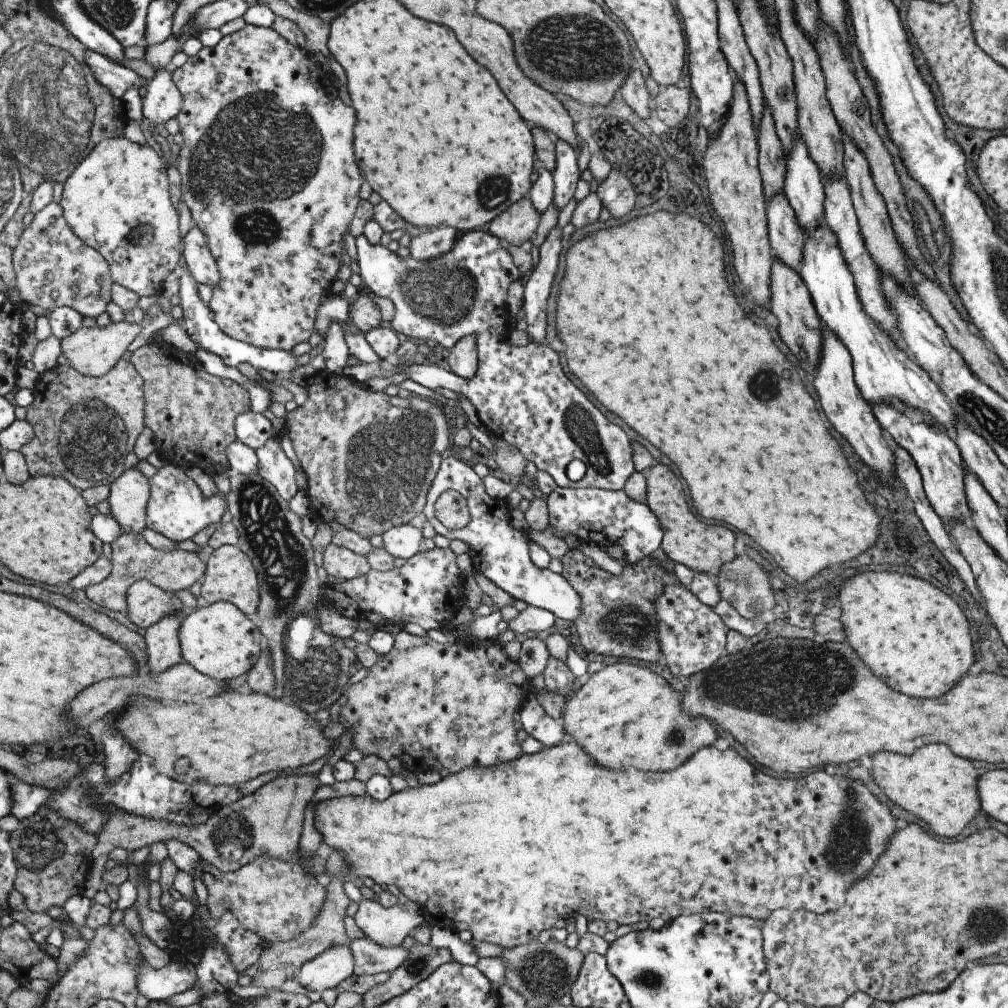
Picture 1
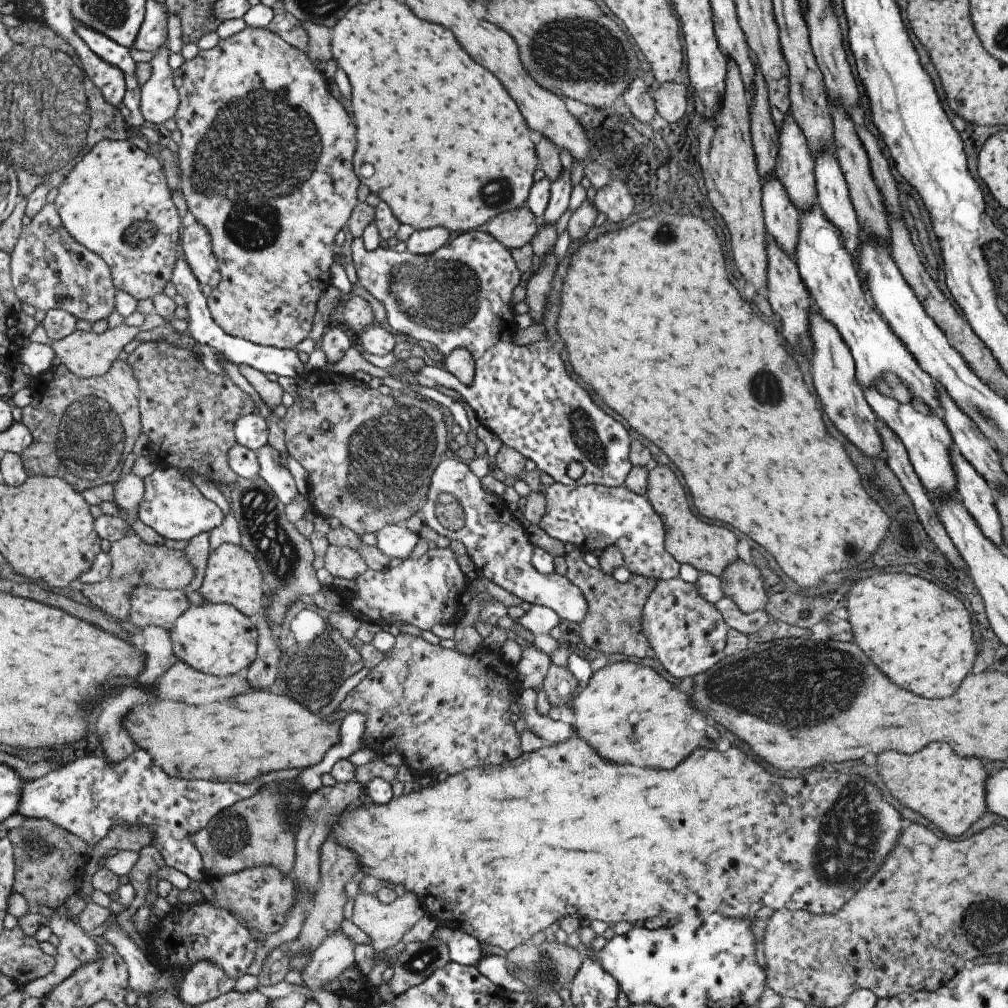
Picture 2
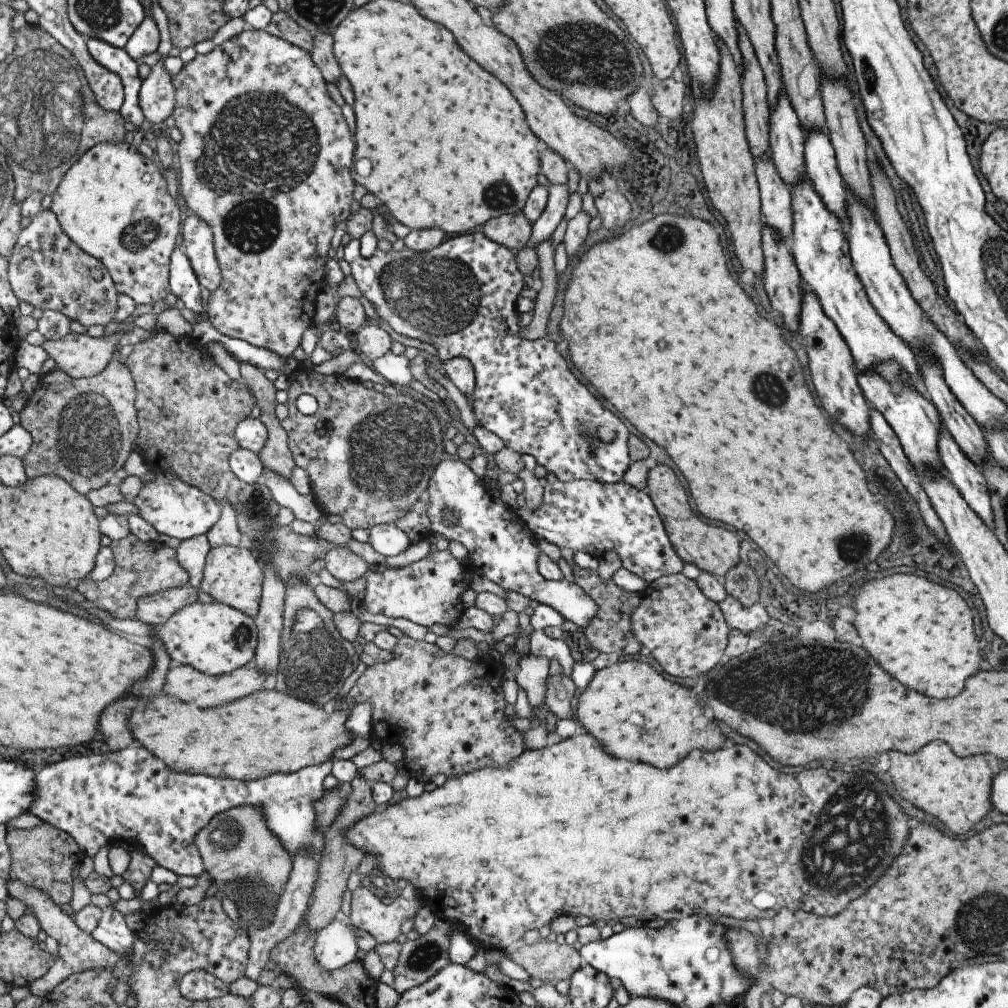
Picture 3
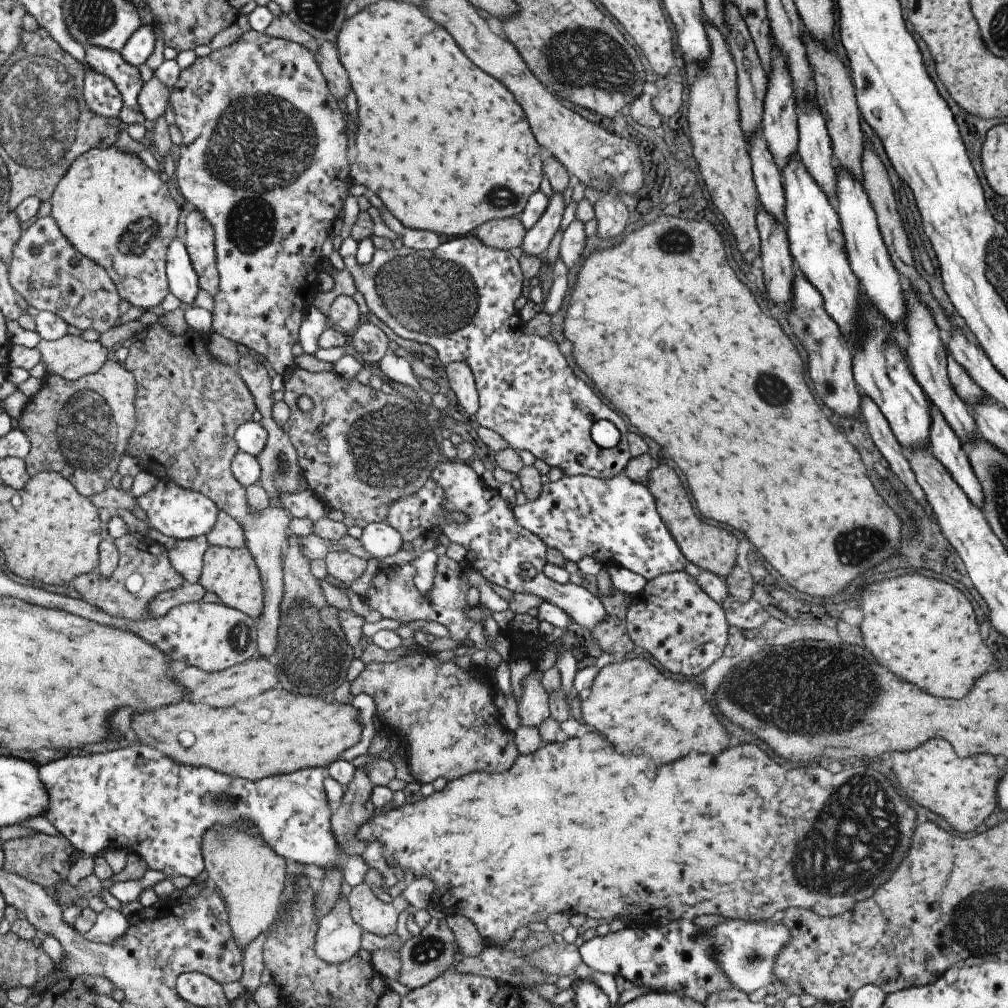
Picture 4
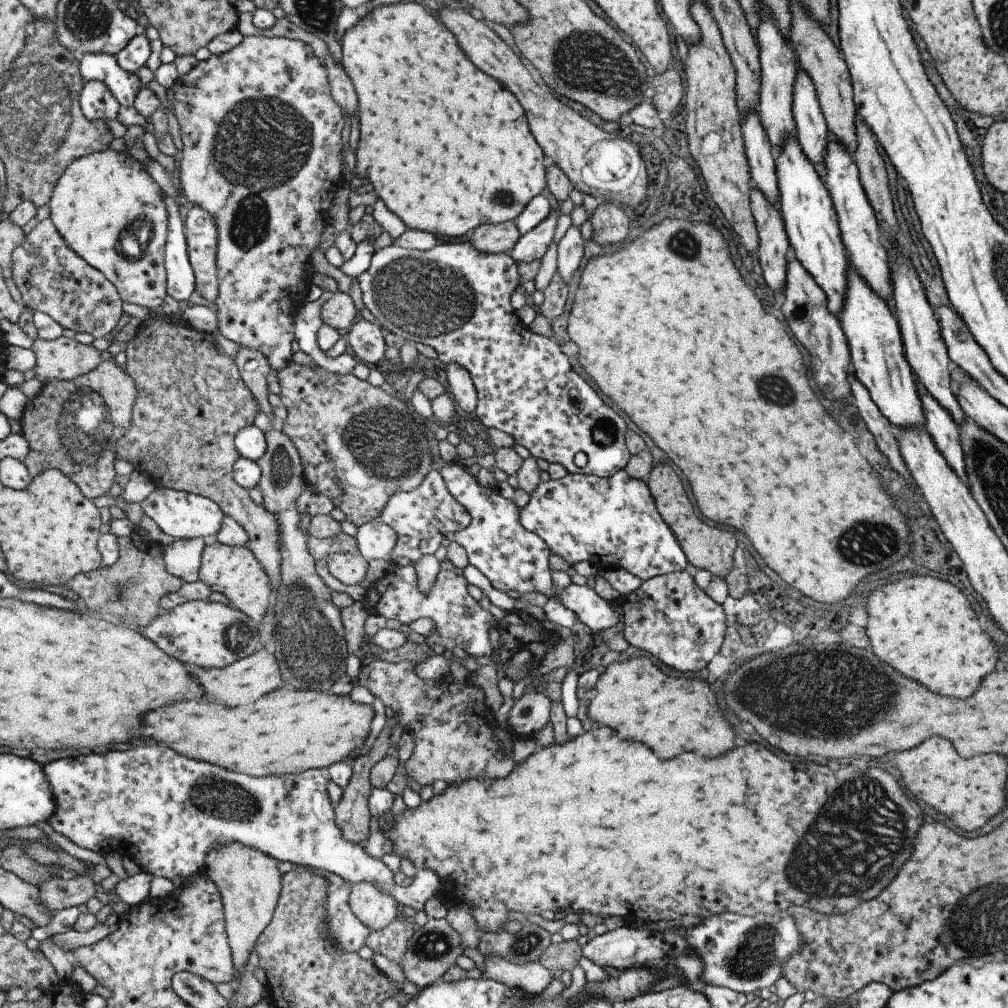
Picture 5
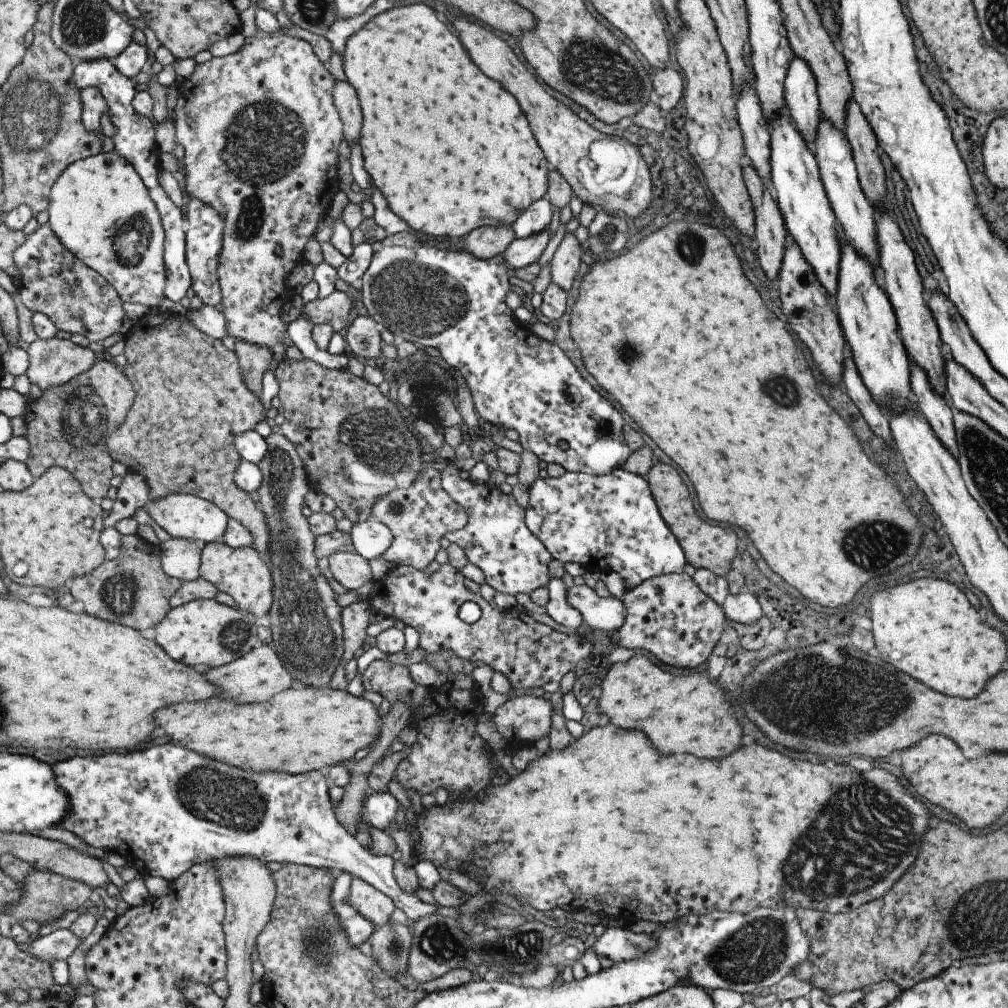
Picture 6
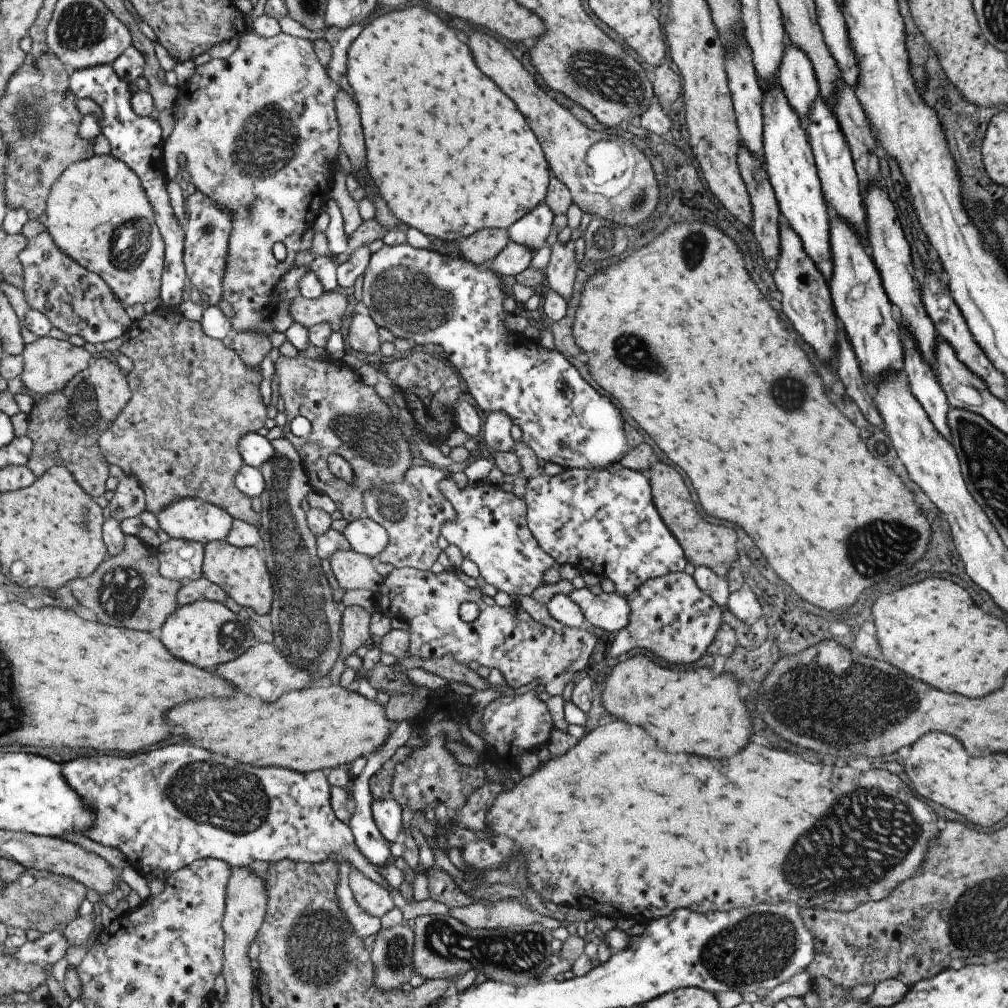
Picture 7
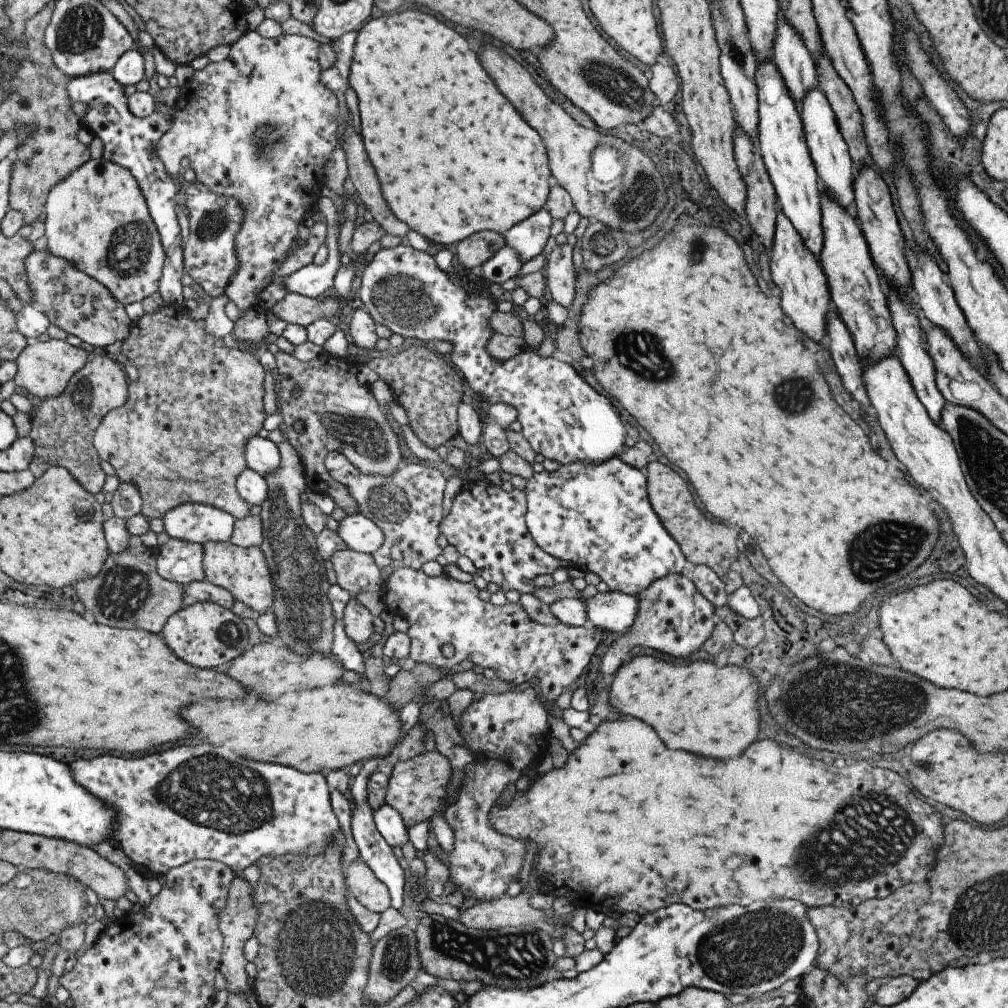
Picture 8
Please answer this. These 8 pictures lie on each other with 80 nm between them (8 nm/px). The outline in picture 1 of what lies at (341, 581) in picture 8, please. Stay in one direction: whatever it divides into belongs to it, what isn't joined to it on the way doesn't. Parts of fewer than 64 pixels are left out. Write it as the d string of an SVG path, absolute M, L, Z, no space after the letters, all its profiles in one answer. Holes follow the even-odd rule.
M329 543L322 553L322 567L326 574L344 581L361 576L370 569L364 556L333 543Z

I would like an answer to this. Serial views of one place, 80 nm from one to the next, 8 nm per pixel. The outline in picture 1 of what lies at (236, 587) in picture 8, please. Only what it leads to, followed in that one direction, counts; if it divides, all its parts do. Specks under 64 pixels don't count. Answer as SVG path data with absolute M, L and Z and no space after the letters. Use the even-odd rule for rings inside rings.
M238 545L220 546L204 558L204 561L206 569L200 580L201 587L199 588L201 598L209 605L225 600L247 616L255 614L258 605L258 580L251 560L239 550Z

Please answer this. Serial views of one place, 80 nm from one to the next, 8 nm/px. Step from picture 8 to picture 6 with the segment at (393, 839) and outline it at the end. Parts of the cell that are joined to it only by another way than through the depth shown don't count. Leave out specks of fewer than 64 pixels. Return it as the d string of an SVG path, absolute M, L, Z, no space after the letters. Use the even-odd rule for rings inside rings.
M371 791L364 800L362 820L371 827L389 830L389 822L393 820L399 803L388 793Z

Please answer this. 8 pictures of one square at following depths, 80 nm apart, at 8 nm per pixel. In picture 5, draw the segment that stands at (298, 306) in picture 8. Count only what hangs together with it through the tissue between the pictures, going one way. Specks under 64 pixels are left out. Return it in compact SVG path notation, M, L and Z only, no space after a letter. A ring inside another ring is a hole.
M337 291L320 308L321 320L336 331L340 328L347 330L353 324L355 314L357 312L349 295Z

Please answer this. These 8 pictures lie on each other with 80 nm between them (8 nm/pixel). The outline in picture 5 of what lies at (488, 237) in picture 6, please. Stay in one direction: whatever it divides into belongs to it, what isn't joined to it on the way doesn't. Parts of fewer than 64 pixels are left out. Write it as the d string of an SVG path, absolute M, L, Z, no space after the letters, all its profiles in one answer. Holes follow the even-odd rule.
M513 220L480 224L473 229L469 242L484 253L508 253L521 236Z

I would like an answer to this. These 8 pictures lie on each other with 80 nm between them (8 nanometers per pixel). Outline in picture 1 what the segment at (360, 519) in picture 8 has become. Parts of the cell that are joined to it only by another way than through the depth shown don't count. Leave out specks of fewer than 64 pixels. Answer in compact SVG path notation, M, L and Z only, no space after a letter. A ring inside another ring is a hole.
M410 525L389 527L381 535L383 549L395 558L411 558L422 549L422 532L420 528Z

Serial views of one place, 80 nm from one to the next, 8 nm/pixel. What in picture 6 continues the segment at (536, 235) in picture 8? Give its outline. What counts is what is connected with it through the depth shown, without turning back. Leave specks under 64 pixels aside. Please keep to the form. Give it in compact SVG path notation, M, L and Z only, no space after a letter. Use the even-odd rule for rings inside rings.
M543 196L529 204L510 224L510 227L512 228L514 238L520 239L547 229L550 220L550 202Z

